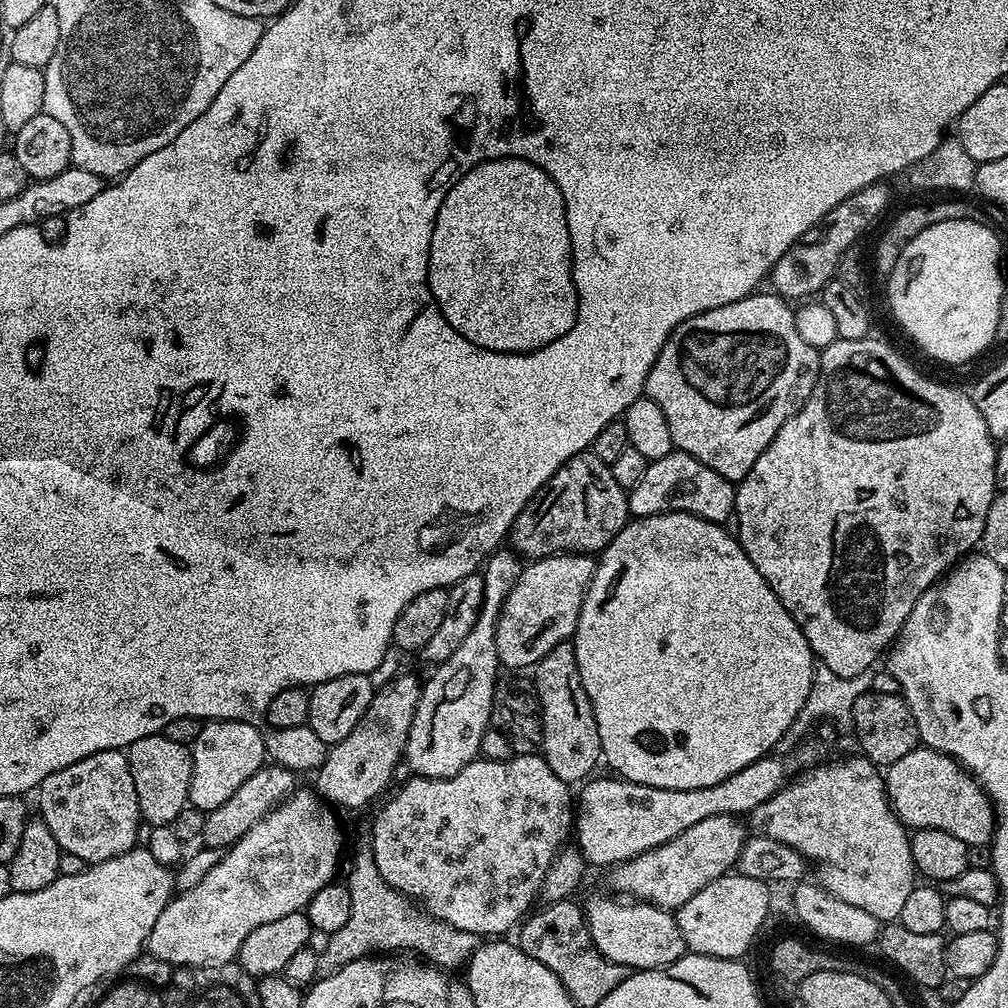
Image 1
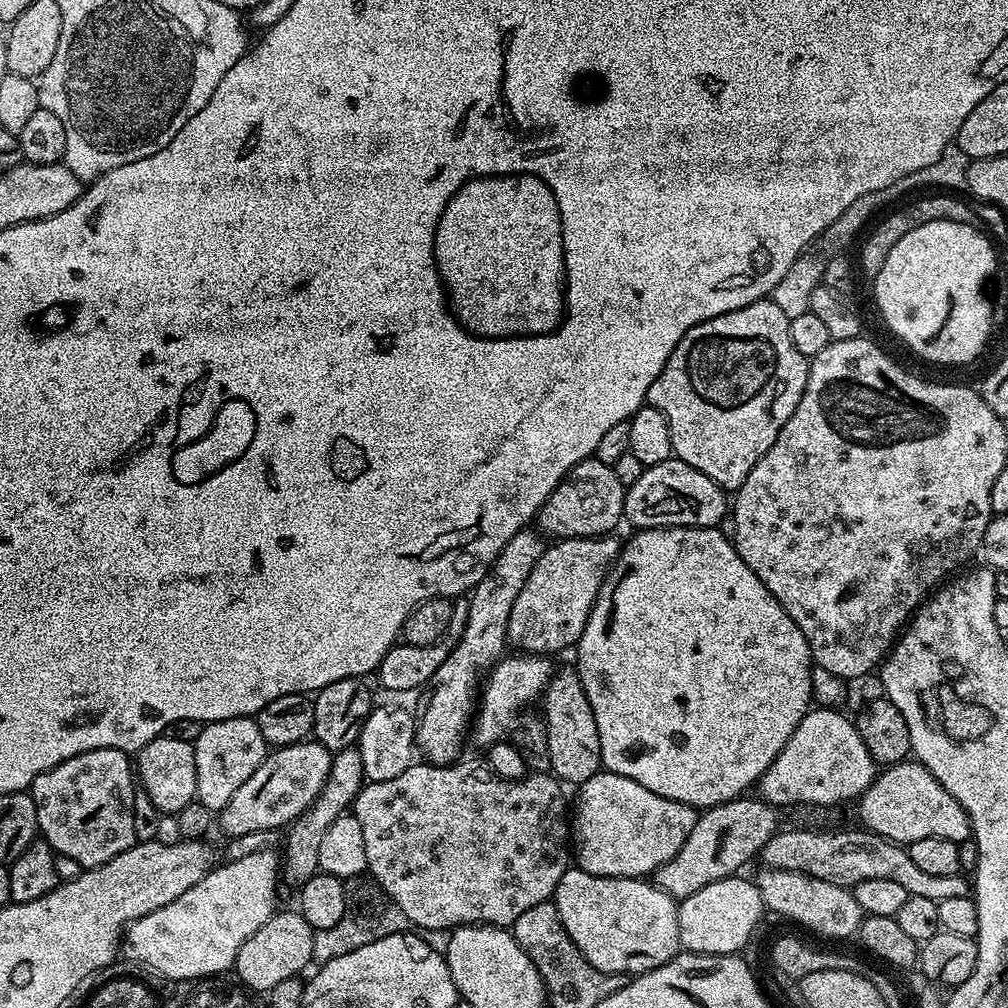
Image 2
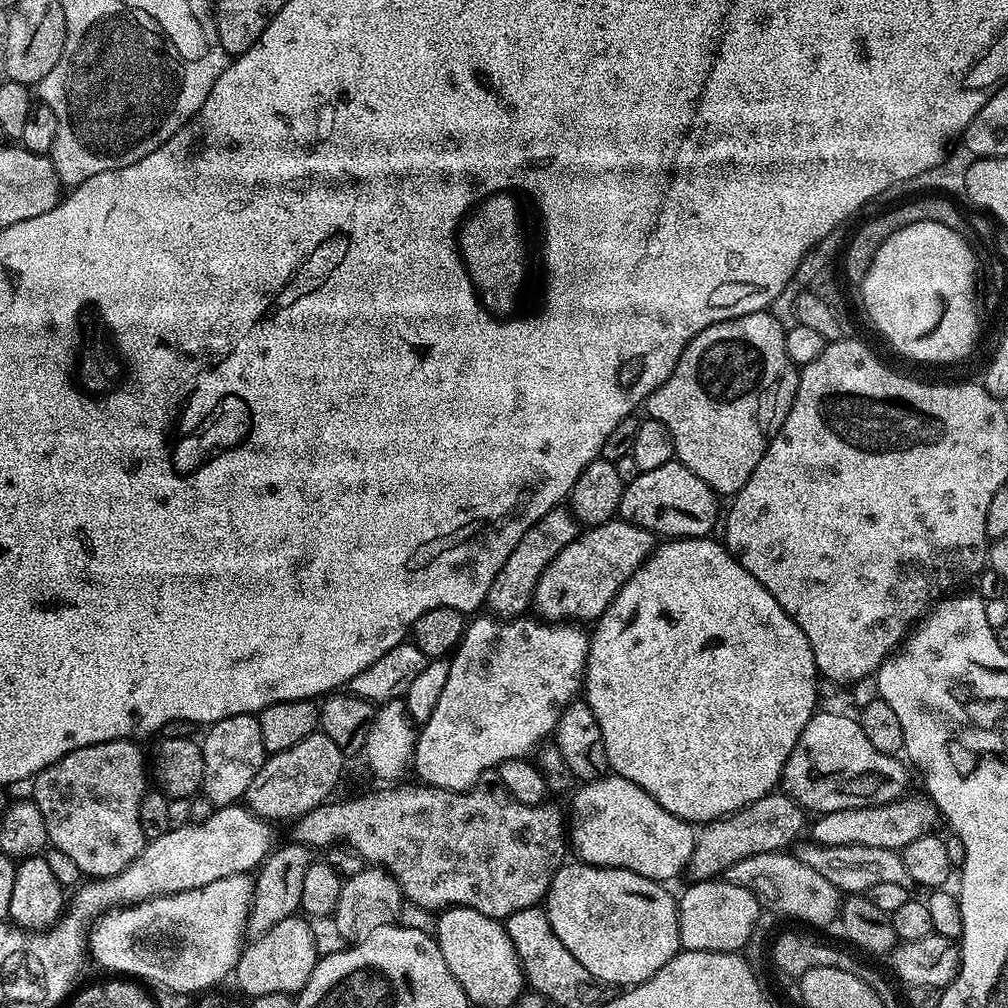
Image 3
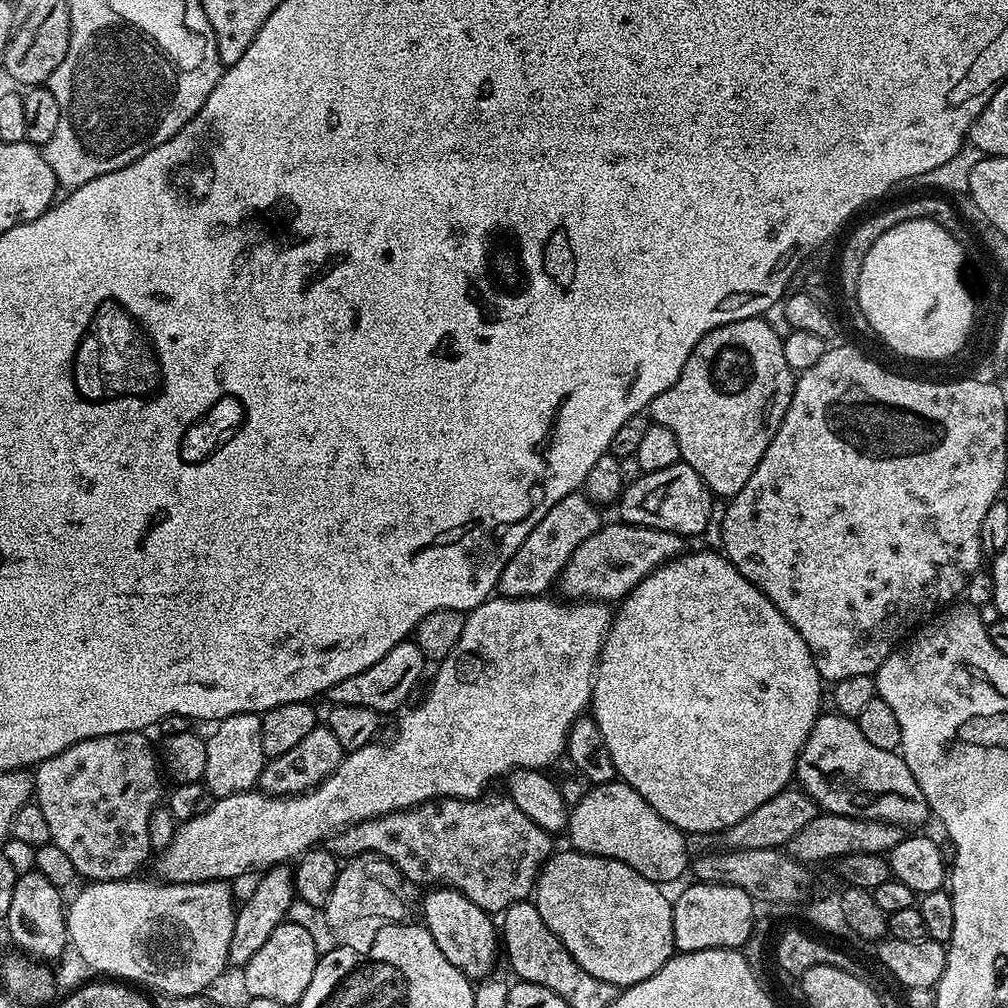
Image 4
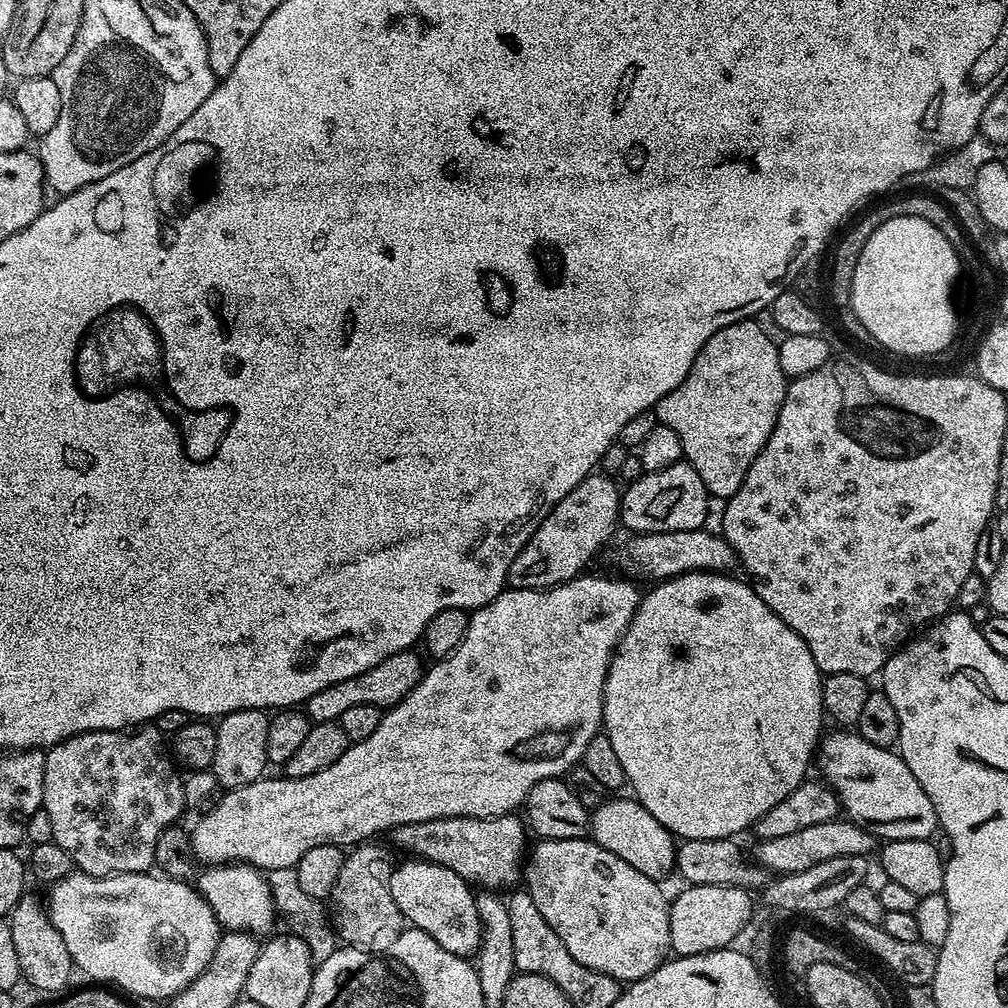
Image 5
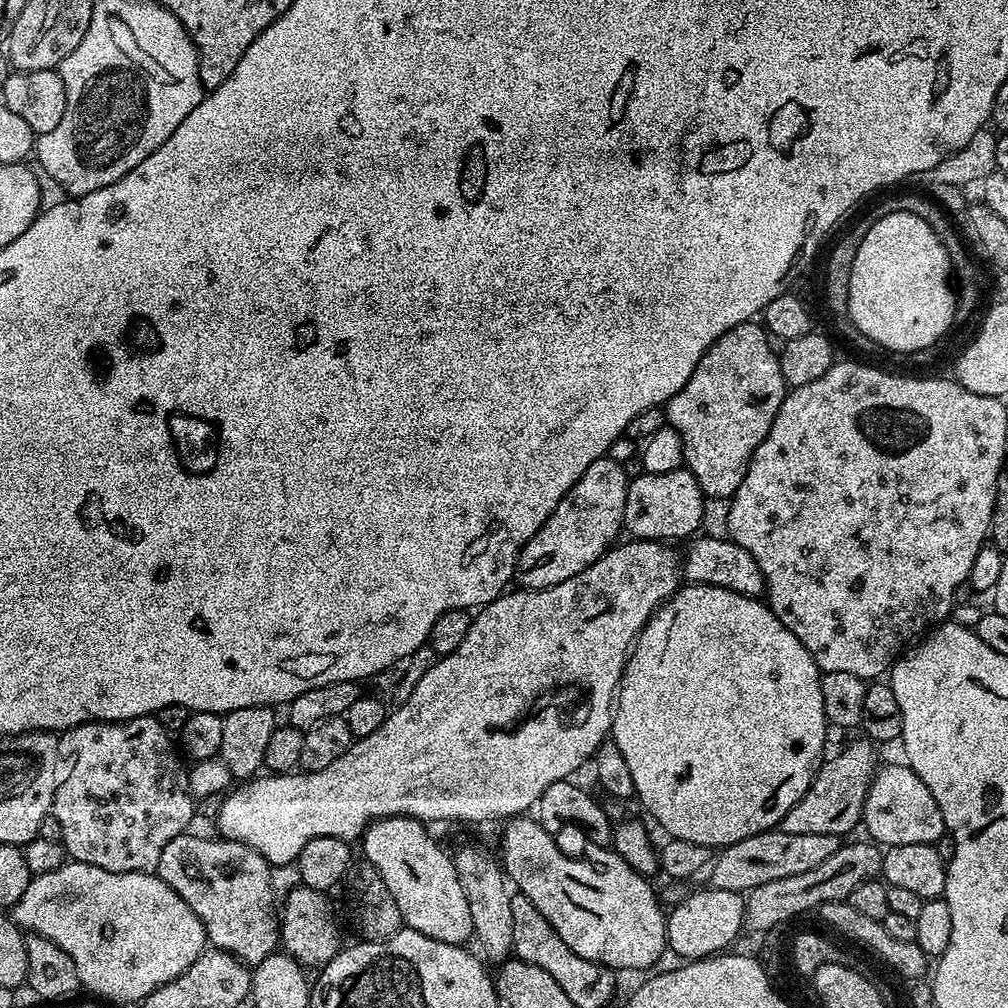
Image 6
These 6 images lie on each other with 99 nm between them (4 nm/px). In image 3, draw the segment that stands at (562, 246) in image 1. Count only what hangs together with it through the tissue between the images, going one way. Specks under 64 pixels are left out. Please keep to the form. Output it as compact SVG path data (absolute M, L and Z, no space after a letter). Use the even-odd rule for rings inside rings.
M493 194L480 201L471 209L470 215L461 223L458 229L458 251L460 259L464 262L464 267L468 270L468 277L472 279L472 287L476 289L483 305L493 314L508 314L512 307L516 304L516 299L520 296L520 291L524 288L524 279L528 276L528 248L524 245L524 236L520 232L516 232L520 228L520 208L516 205L516 200L512 194Z

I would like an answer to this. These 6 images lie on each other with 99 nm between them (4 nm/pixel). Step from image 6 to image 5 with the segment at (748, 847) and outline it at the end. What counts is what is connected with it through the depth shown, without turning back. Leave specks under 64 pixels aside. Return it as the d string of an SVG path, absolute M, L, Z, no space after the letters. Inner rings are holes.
M837 818L830 822L818 822L818 826L806 826L806 830L794 830L794 834L786 834L786 838L760 840L757 843L755 859L769 873L787 874L810 870L810 866L818 866L818 862L826 862L830 858L868 856L871 848L875 849L877 844L877 837L859 824L853 824L847 818Z

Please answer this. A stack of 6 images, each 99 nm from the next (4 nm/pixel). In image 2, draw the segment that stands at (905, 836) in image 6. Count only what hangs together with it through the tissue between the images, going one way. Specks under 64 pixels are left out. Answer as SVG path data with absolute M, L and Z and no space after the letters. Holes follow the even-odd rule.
M816 706L798 722L778 758L760 775L759 799L773 806L840 804L843 800L855 801L872 785L878 775L878 765L870 750L866 750L866 742L862 742L855 723L836 711L840 710Z

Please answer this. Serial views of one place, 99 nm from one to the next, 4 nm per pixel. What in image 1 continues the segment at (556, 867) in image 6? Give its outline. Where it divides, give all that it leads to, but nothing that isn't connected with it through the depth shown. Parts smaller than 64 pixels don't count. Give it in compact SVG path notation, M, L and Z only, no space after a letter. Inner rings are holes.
M596 896L586 904L586 919L592 941L607 960L618 962L630 970L643 970L665 968L667 964L685 956L684 939L676 925L676 917L669 909L655 908L653 904L643 902L621 902L608 896Z

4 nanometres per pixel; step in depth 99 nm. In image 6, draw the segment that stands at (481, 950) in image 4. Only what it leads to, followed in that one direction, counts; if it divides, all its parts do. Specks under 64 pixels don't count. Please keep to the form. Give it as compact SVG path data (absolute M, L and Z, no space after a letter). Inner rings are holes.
M391 816L388 820L377 820L376 823L369 824L362 837L363 859L371 864L379 874L386 890L397 903L403 923L407 927L447 944L463 945L468 942L464 940L471 941L474 936L470 906L466 902L462 882L452 864L452 856L444 853L436 845L435 838L428 836L428 832L424 828L427 827L421 821L413 820L411 816Z

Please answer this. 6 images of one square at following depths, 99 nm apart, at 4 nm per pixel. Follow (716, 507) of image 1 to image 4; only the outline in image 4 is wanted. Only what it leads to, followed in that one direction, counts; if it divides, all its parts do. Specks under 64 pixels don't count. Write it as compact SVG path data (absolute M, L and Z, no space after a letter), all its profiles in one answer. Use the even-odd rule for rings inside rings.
M681 462L666 466L666 470L643 473L633 484L627 485L618 501L619 519L625 524L657 528L691 538L707 530L712 520L712 503L712 491L705 486L702 478L698 478L690 465Z

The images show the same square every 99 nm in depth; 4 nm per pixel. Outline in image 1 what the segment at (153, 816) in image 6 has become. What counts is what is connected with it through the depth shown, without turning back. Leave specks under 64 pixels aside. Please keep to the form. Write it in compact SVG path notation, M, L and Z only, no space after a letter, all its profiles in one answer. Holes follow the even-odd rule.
M107 748L90 754L62 770L54 770L40 784L39 819L50 826L61 852L82 858L87 864L101 864L137 847L136 831L142 821L138 790L130 778L128 757L123 751Z

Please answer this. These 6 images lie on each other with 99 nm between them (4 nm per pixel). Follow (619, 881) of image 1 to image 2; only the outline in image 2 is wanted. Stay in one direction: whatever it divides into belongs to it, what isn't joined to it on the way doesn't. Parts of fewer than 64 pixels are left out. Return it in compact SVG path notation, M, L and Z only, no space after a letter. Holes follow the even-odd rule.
M748 799L731 800L701 811L696 817L694 830L690 830L690 838L684 843L679 854L670 858L670 862L663 864L654 873L656 887L662 889L663 892L668 892L673 900L679 902L690 898L690 894L698 894L698 890L702 890L702 886L710 886L710 882L718 882L727 876L737 875L743 864L748 864L751 860L755 861L762 846L766 846L766 842L770 842L770 838L778 830L778 824L776 824L777 809L762 799Z

